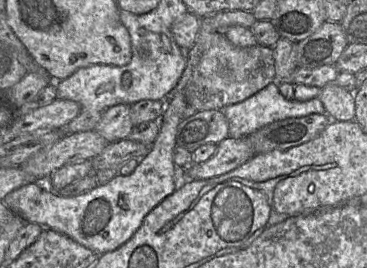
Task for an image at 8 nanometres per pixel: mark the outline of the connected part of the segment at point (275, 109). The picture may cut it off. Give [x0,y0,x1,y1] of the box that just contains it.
[221,81,326,138]

